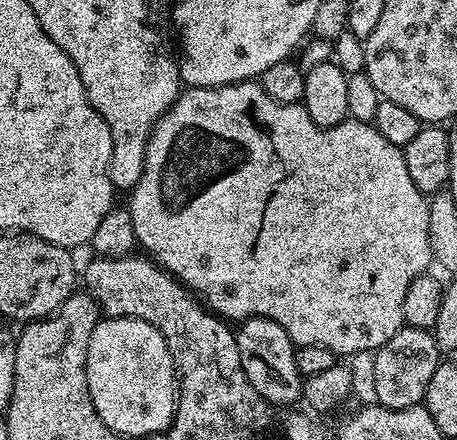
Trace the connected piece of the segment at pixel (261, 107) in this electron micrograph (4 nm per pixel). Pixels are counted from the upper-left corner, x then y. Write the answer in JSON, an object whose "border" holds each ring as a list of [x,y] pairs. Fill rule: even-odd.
{"border":[[[242,80],[216,88],[187,88],[180,91],[175,105],[155,124],[155,129],[147,140],[146,166],[137,186],[130,189],[129,196],[129,211],[133,218],[136,241],[142,247],[144,244],[152,252],[150,255],[180,284],[190,289],[196,297],[202,298],[212,313],[228,321],[235,320],[234,322],[264,316],[277,322],[277,326],[281,326],[285,334],[289,334],[296,346],[325,346],[325,350],[333,350],[339,358],[355,356],[358,352],[371,354],[382,344],[389,342],[389,338],[393,338],[393,334],[404,327],[403,307],[409,286],[433,264],[429,200],[425,193],[413,186],[413,178],[409,178],[409,170],[405,167],[402,148],[381,138],[374,123],[365,120],[348,118],[332,128],[317,126],[317,122],[309,118],[302,103],[277,102],[255,80]]]}

